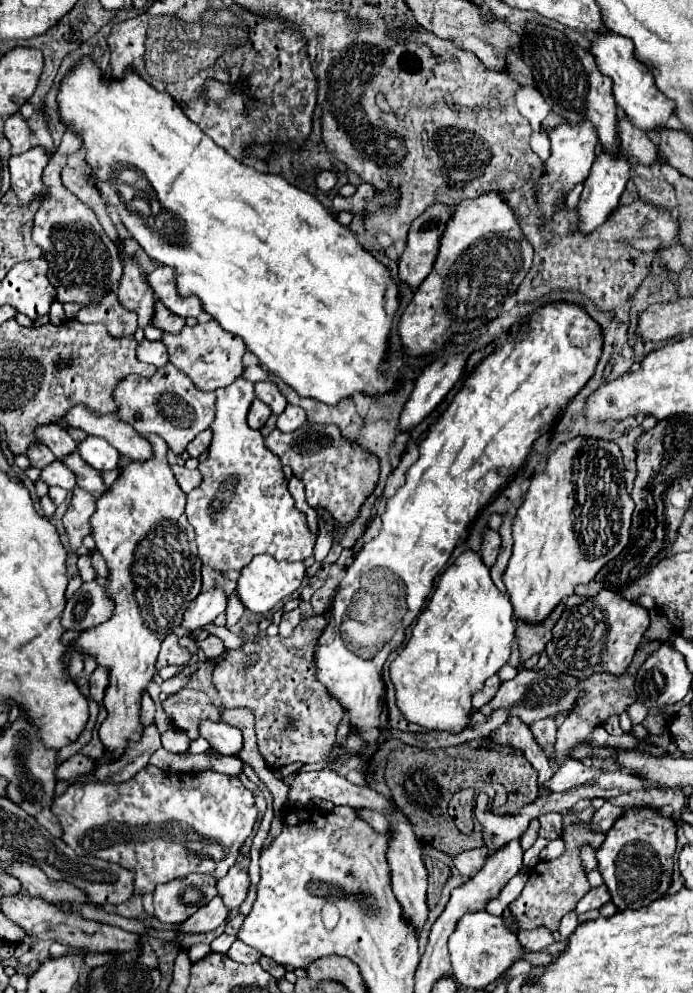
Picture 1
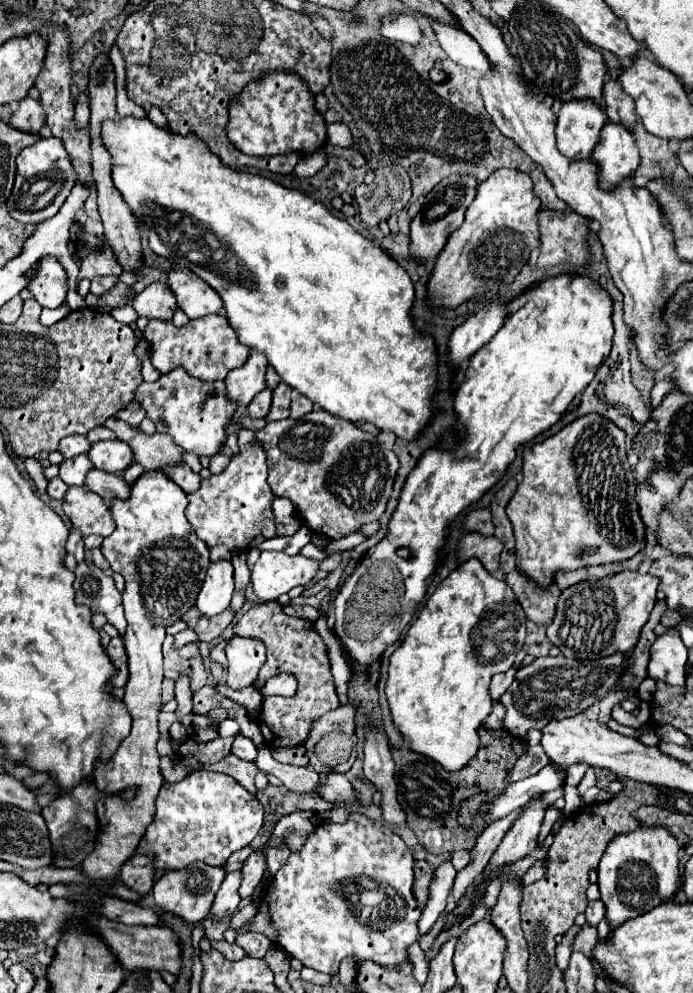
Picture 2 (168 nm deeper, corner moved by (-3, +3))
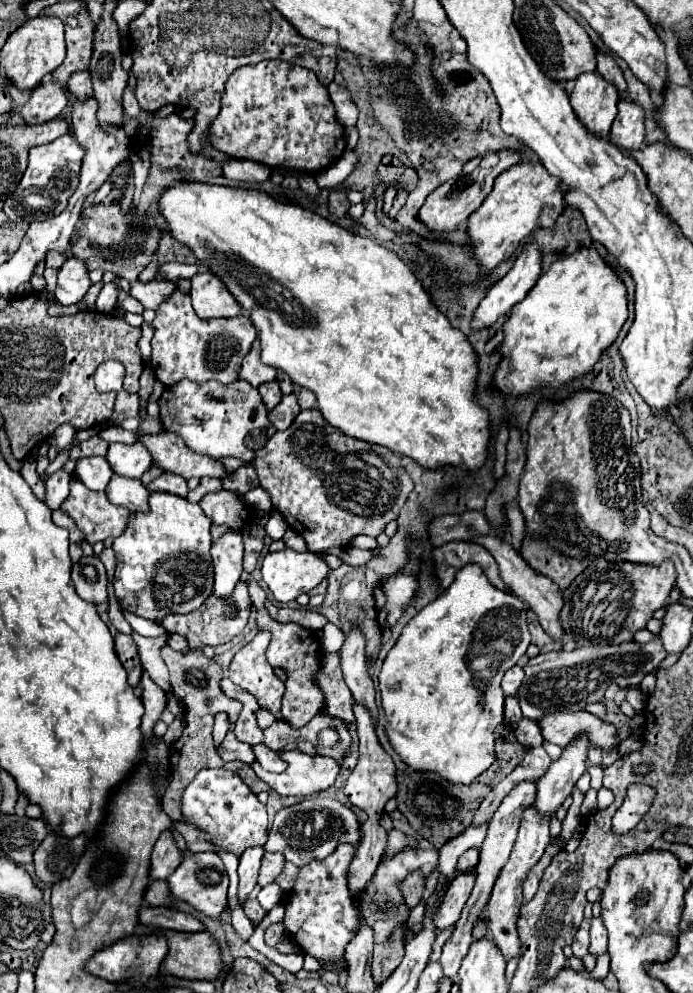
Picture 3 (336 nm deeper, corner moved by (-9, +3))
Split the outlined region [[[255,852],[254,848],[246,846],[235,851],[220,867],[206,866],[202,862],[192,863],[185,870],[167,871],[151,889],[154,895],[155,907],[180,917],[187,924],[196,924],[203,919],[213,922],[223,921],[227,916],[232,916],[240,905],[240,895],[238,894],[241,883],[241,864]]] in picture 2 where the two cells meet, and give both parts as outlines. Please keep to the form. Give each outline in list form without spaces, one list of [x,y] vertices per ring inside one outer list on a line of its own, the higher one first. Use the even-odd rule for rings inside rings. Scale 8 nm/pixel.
[[[246,846],[241,850],[235,851],[233,855],[226,860],[225,864],[220,867],[206,866],[202,862],[192,863],[186,867],[185,870],[180,871],[167,871],[158,881],[156,881],[151,889],[154,895],[155,907],[180,917],[187,924],[196,924],[203,919],[207,919],[208,912],[210,911],[211,904],[215,899],[215,895],[220,889],[222,882],[226,875],[231,872],[238,872],[241,870],[241,864],[255,852],[254,848]]]
[[[240,871],[231,872],[229,875],[226,875],[224,882],[222,882],[211,904],[207,920],[213,922],[223,921],[227,916],[232,916],[232,914],[237,911],[238,905],[240,905],[240,901],[242,901],[238,894],[240,883]]]

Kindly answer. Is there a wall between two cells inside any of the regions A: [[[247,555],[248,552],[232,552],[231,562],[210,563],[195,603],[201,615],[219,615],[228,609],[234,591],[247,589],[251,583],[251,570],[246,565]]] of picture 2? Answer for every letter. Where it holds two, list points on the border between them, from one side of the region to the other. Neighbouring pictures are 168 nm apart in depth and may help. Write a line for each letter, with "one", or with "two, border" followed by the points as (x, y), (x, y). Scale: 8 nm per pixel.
A: two, border (231, 562), (232, 576), (235, 590)

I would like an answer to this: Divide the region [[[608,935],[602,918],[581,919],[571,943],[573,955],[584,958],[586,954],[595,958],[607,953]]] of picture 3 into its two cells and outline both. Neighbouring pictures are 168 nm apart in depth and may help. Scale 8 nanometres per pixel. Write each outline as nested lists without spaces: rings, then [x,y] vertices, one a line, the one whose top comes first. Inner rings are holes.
[[[593,917],[591,919],[589,939],[588,954],[598,958],[600,955],[607,953],[608,935],[602,918]]]
[[[581,919],[581,923],[577,926],[577,931],[571,943],[573,955],[579,958],[584,958],[588,954],[588,947],[590,943],[589,930],[591,926],[590,919]]]

